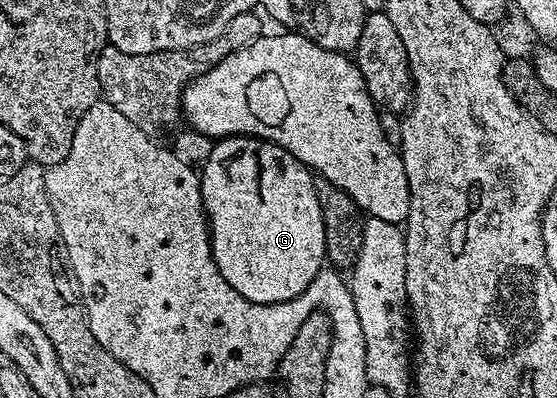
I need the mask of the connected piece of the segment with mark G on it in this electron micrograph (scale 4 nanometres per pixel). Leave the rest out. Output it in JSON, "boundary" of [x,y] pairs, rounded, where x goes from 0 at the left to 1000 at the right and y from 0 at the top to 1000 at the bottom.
{"boundary":[[[427,342],[422,347],[393,347],[381,359],[375,389],[368,397],[368,420],[359,420],[361,440],[361,490],[368,515],[368,543],[375,563],[375,603],[382,613],[382,651],[400,683],[400,704],[429,734],[443,754],[458,764],[494,764],[496,759],[513,759],[540,736],[557,719],[578,686],[585,666],[583,643],[583,585],[580,583],[580,533],[573,533],[573,492],[566,492],[566,462],[562,460],[564,440],[553,417],[548,417],[522,382],[515,382],[504,367],[496,367],[490,357],[479,357],[472,347],[442,347]]]}

